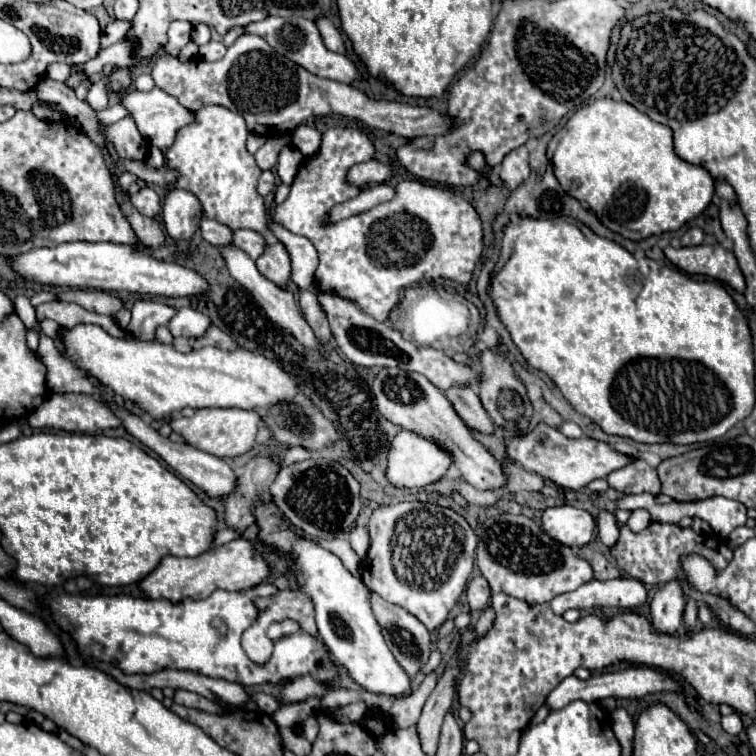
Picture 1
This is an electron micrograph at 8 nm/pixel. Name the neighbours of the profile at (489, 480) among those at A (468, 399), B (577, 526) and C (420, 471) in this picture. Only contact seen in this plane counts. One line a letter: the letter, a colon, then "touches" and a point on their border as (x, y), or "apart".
A: touches (456, 412)
B: apart
C: touches (434, 441)

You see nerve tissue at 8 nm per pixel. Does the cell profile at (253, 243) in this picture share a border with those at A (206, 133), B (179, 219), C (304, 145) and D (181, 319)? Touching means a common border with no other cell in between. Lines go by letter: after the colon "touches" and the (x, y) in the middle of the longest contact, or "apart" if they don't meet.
A: touches (258, 233)
B: apart
C: apart
D: apart

